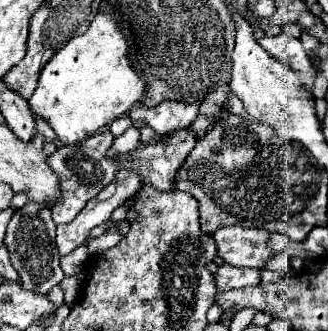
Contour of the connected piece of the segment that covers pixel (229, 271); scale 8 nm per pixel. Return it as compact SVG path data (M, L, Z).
M221 265L213 277L217 291L241 289L259 283L259 269L239 269L233 265Z

